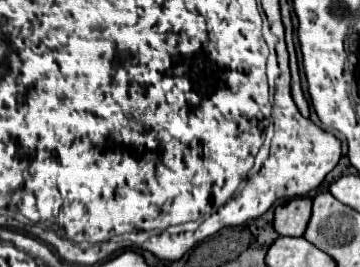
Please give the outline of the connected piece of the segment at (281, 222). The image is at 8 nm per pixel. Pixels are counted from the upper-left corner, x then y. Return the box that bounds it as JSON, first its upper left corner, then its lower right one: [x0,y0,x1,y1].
[275,198,313,236]

